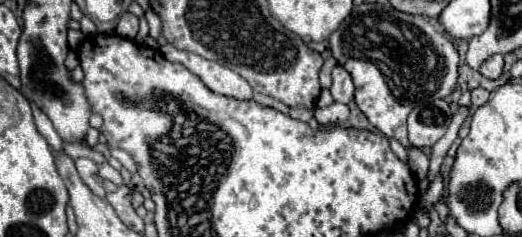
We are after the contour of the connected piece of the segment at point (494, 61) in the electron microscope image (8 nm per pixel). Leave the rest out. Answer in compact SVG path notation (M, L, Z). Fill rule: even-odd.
M492 55L488 57L482 67L480 67L480 73L492 81L500 79L502 77L502 71L504 71L504 57L502 55Z

